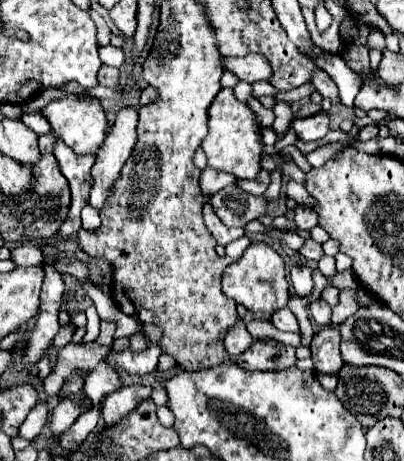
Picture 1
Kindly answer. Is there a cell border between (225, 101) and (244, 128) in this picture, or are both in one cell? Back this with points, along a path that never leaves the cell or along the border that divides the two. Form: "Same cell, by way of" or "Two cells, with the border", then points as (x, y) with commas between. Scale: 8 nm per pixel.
Same cell, by way of (247, 122)

